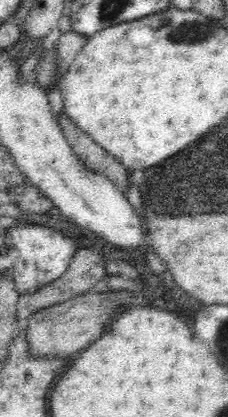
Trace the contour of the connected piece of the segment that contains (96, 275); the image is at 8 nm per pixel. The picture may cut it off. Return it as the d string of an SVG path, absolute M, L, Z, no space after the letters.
M78 246L68 269L58 277L58 279L51 281L48 285L39 287L32 293L19 294L19 301L16 309L18 320L25 322L27 317L35 311L68 302L72 300L74 296L84 294L95 288L96 285L106 277L105 267L103 267L103 255L104 253L102 253L102 251L100 251L98 255L98 251L92 251L92 249L85 249Z

